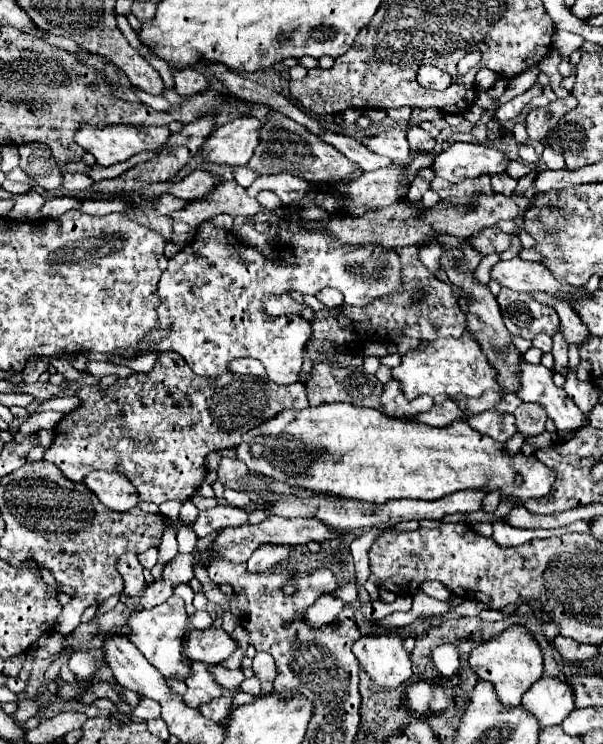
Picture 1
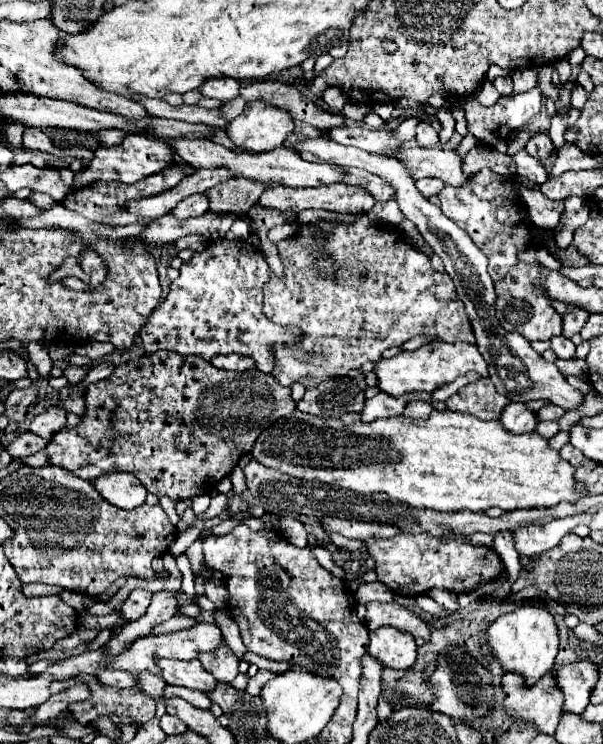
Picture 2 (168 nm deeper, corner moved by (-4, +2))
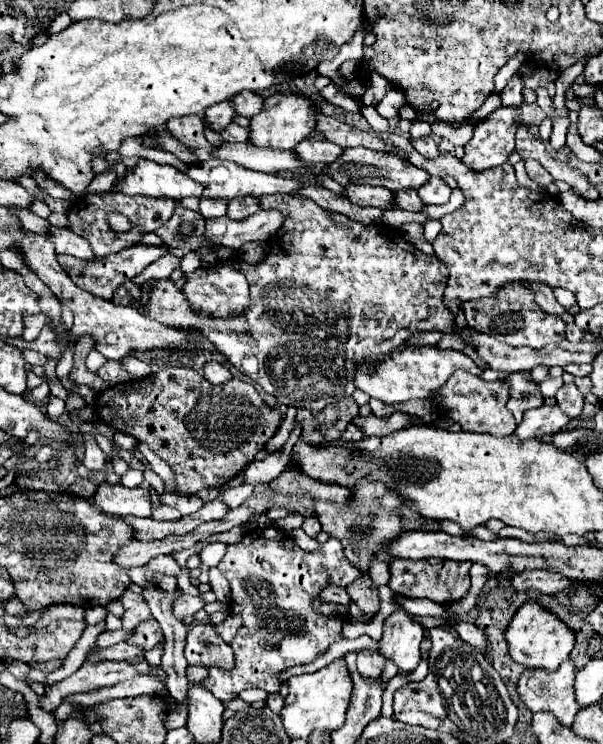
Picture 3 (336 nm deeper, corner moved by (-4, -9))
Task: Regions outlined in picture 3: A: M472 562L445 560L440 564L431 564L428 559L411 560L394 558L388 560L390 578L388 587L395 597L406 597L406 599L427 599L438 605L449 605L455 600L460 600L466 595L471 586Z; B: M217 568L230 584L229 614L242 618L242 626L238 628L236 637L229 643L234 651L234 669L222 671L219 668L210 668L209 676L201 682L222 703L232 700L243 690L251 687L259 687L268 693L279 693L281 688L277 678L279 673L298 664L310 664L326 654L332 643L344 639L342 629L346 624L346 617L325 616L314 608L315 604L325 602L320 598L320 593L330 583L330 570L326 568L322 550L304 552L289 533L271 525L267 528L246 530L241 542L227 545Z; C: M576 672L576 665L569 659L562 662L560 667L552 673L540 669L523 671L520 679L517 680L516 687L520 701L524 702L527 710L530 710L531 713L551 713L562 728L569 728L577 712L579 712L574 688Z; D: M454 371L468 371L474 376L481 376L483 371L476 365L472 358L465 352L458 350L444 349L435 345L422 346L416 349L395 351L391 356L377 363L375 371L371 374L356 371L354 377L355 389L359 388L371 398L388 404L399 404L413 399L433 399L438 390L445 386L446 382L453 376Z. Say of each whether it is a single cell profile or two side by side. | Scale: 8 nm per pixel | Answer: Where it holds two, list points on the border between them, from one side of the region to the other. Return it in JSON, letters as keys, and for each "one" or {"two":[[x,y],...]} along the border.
{"A":"one","B":"one","C":"one","D":"one"}

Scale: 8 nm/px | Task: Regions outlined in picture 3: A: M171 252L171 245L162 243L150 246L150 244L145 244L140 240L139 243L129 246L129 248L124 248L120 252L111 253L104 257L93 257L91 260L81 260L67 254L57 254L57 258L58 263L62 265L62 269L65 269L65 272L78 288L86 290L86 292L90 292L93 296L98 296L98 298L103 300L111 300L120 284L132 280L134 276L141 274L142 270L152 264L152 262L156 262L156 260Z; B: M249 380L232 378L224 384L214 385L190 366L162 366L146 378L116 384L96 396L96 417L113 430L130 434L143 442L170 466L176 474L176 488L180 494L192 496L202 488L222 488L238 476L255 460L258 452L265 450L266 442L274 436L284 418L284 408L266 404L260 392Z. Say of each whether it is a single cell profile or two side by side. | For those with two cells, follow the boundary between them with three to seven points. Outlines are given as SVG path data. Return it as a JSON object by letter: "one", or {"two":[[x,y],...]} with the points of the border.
{"A":"one","B":"one"}

